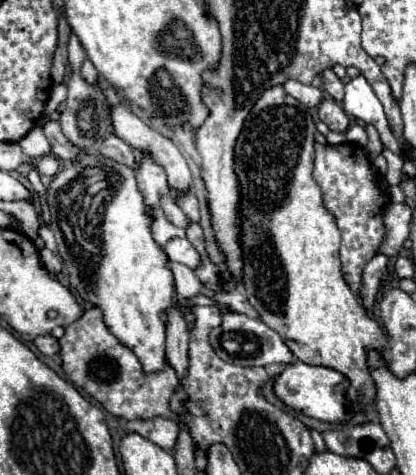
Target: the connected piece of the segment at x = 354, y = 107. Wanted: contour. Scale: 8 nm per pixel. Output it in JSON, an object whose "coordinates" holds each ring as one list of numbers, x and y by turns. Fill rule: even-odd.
{"coordinates":[[364,75,352,79,350,83,346,83,346,95,344,95,344,111,354,115,356,119,362,119,364,123,370,123,378,129,380,133,380,139,382,143,392,149,394,153,400,155,400,149,398,149,398,141,394,139,392,131,390,131,390,125,386,121,386,115,384,115,384,109,382,109,382,103,378,101,376,93,370,89,368,81,364,79]]}

